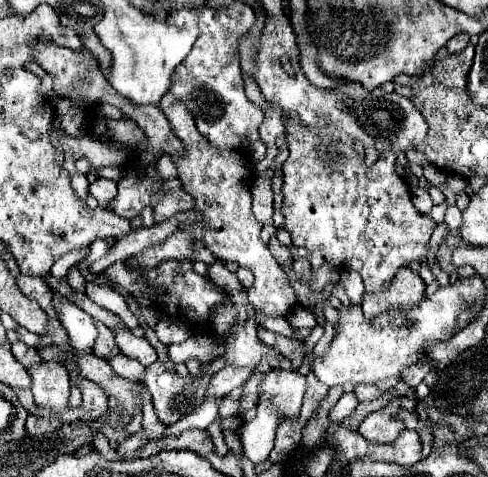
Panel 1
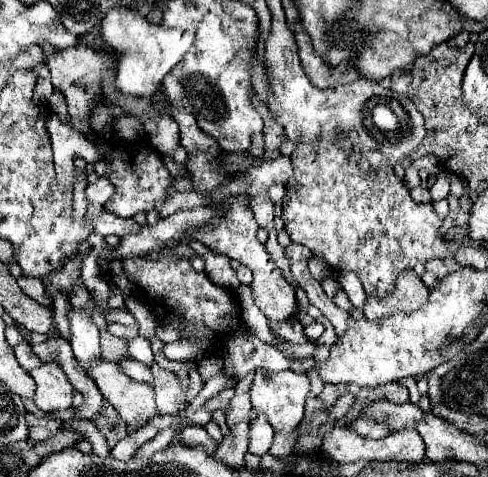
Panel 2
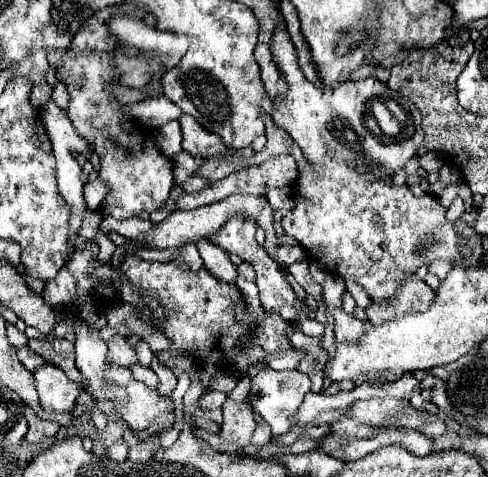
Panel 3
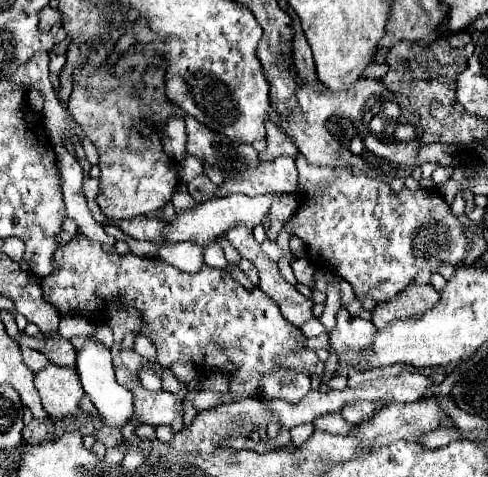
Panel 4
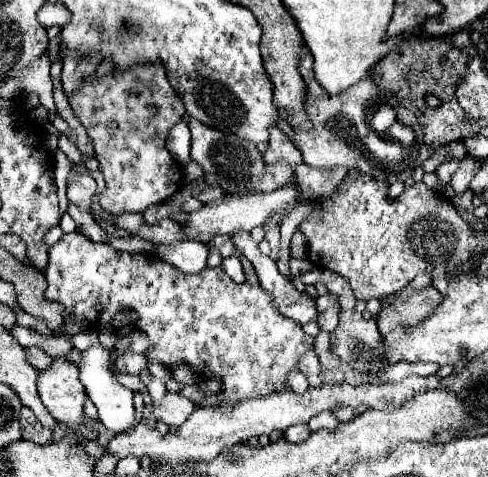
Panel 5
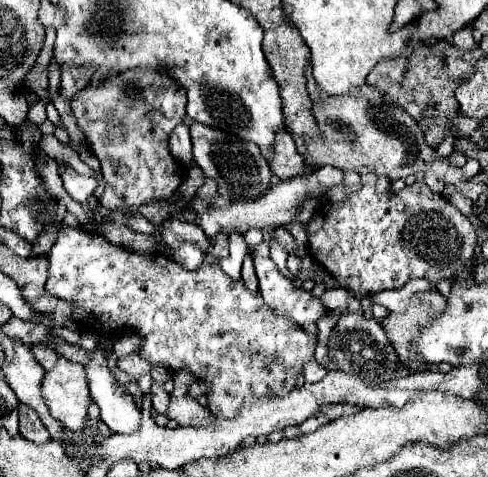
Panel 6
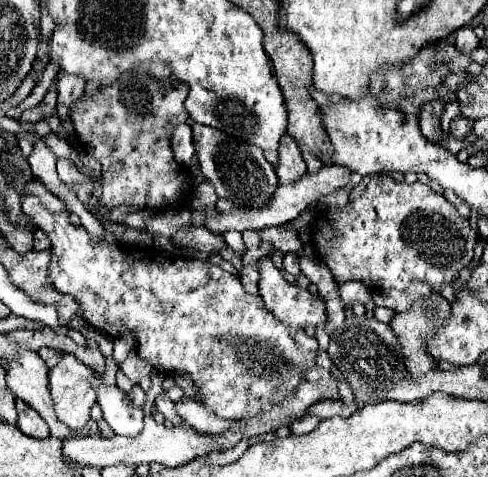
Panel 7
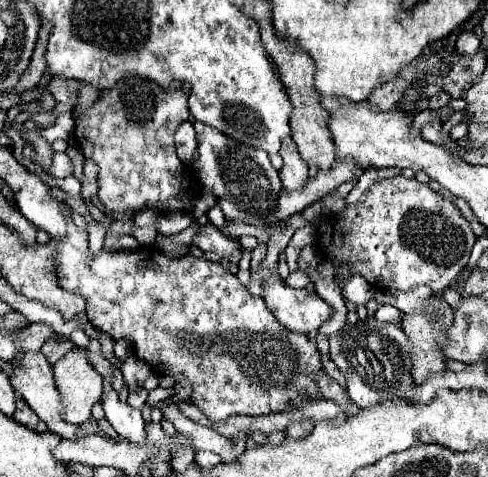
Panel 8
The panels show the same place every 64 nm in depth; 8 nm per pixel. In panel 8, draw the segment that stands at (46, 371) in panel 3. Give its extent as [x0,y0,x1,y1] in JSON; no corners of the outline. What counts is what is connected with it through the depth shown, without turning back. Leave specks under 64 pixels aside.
[54,350,102,426]

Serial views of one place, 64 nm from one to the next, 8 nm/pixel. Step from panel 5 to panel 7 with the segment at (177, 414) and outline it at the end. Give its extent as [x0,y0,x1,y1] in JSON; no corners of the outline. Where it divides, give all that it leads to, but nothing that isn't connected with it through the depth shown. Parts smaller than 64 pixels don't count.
[176,398,234,434]

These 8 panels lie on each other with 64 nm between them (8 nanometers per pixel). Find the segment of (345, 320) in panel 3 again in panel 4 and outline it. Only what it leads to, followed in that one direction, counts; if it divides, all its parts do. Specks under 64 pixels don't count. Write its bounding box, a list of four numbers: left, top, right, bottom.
[330,308,374,354]

